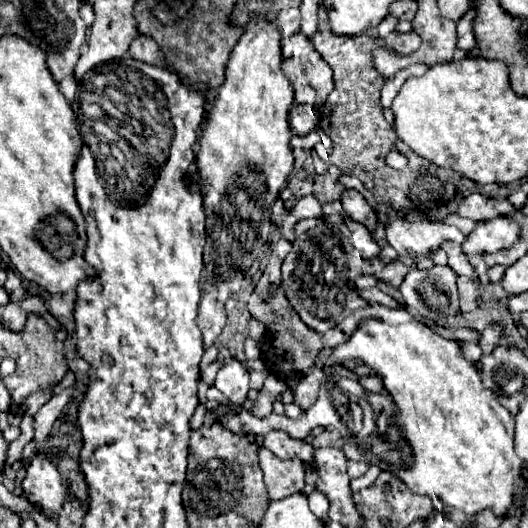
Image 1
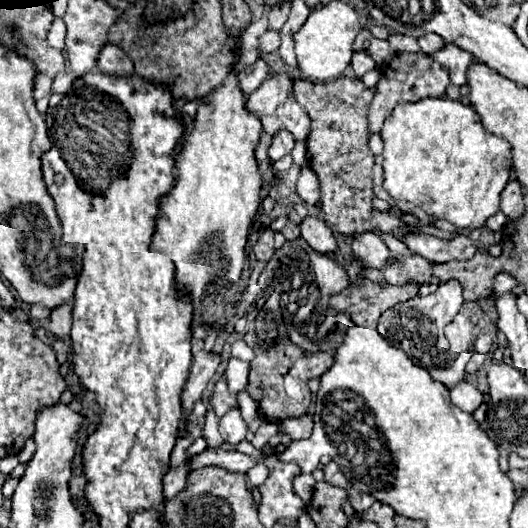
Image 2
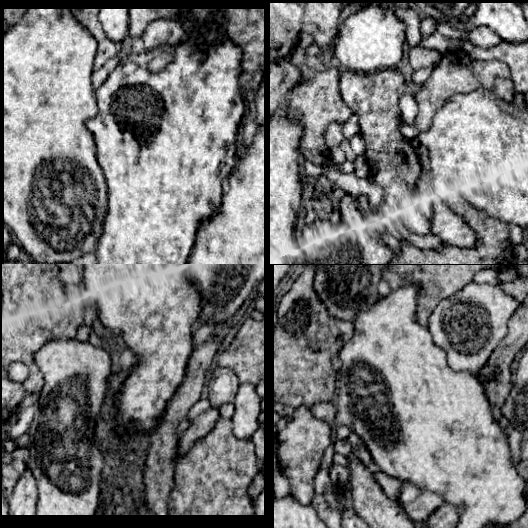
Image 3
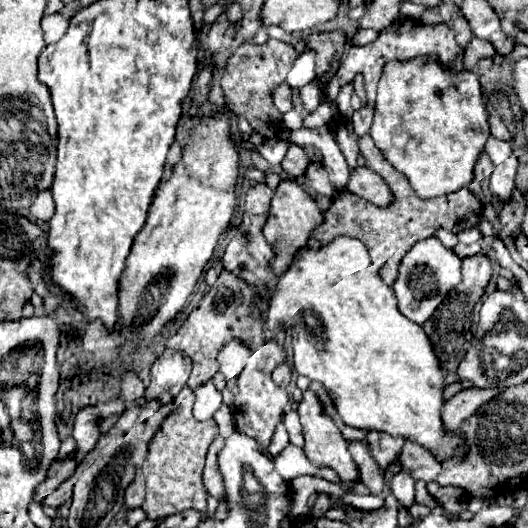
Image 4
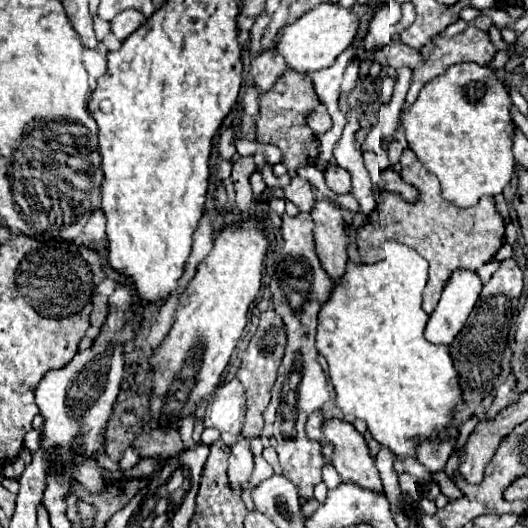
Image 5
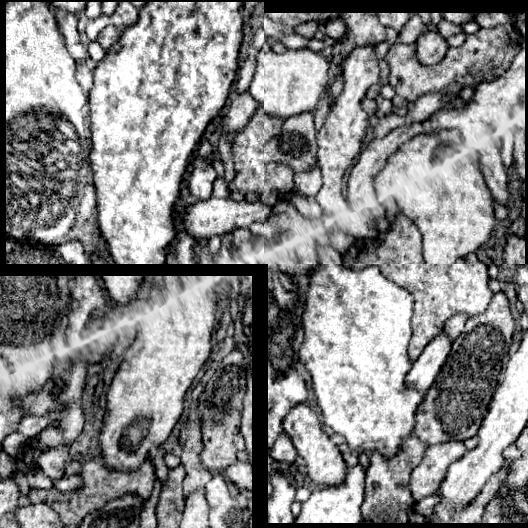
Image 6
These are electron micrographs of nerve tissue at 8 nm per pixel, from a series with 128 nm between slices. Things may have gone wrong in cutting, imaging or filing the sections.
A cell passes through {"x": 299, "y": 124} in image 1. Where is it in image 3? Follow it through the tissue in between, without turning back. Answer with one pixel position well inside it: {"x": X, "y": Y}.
{"x": 334, "y": 134}

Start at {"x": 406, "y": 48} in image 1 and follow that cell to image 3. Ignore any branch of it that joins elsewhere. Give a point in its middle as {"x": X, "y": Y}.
{"x": 376, "y": 96}

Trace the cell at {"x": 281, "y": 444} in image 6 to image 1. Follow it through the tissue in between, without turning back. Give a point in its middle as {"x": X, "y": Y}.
{"x": 305, "y": 393}

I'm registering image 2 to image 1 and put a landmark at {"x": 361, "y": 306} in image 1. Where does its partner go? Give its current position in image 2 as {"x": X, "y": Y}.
{"x": 357, "y": 335}

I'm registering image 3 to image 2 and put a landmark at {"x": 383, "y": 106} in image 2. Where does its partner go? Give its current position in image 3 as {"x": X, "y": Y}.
{"x": 434, "y": 99}

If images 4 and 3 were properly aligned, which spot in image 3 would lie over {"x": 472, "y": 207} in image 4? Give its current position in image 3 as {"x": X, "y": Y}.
{"x": 515, "y": 258}

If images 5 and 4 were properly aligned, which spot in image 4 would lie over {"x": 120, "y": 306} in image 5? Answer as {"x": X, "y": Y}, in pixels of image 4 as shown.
{"x": 71, "y": 268}

